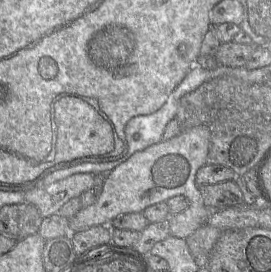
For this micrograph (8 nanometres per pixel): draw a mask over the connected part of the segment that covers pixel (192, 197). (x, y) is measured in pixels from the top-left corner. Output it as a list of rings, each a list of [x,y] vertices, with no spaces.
[[[196,126],[191,129],[183,129],[177,136],[151,145],[142,151],[135,152],[130,158],[115,167],[106,174],[102,191],[96,202],[86,208],[81,208],[72,218],[69,219],[70,233],[86,230],[92,226],[111,223],[118,215],[140,212],[142,213],[148,206],[159,202],[166,202],[176,195],[184,195],[189,200],[188,207],[180,213],[169,216],[170,235],[177,238],[186,239],[195,230],[204,225],[210,215],[210,210],[205,206],[199,191],[199,186],[195,181],[195,176],[199,168],[206,164],[206,159],[210,144],[210,130],[207,126]]]

